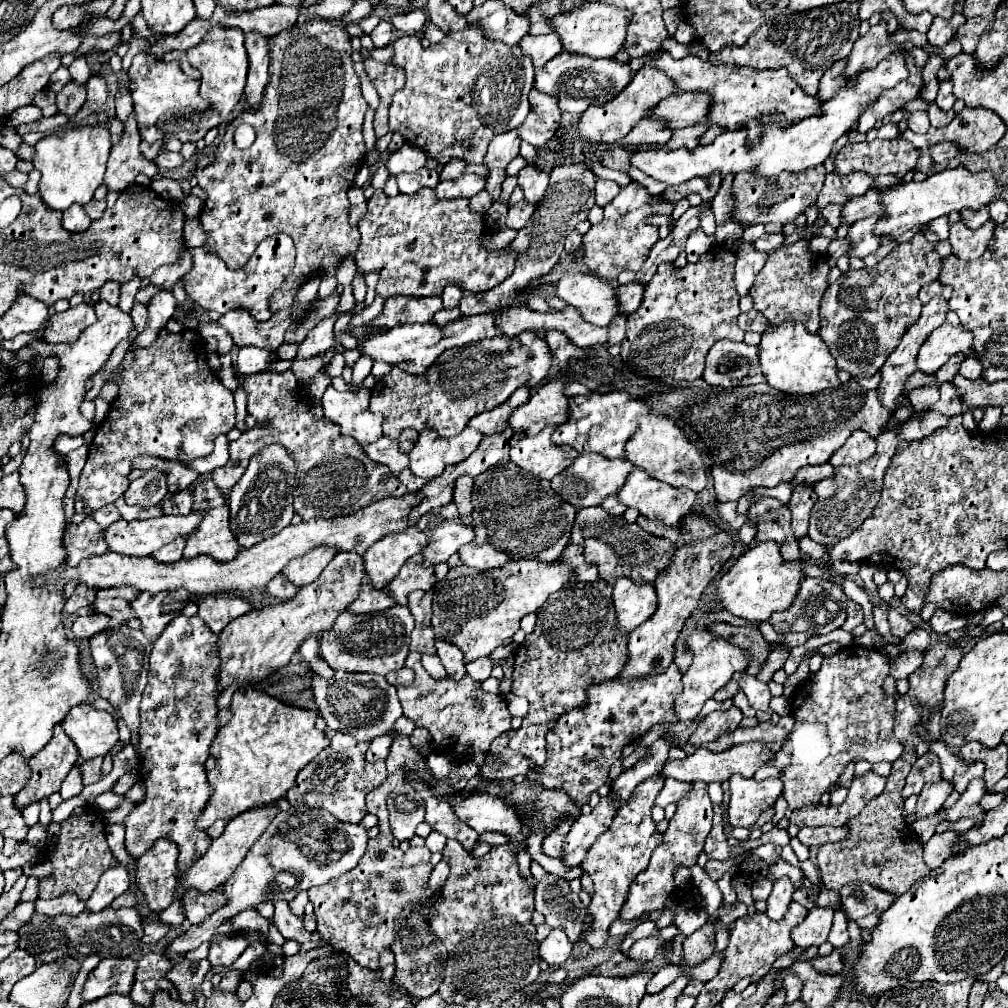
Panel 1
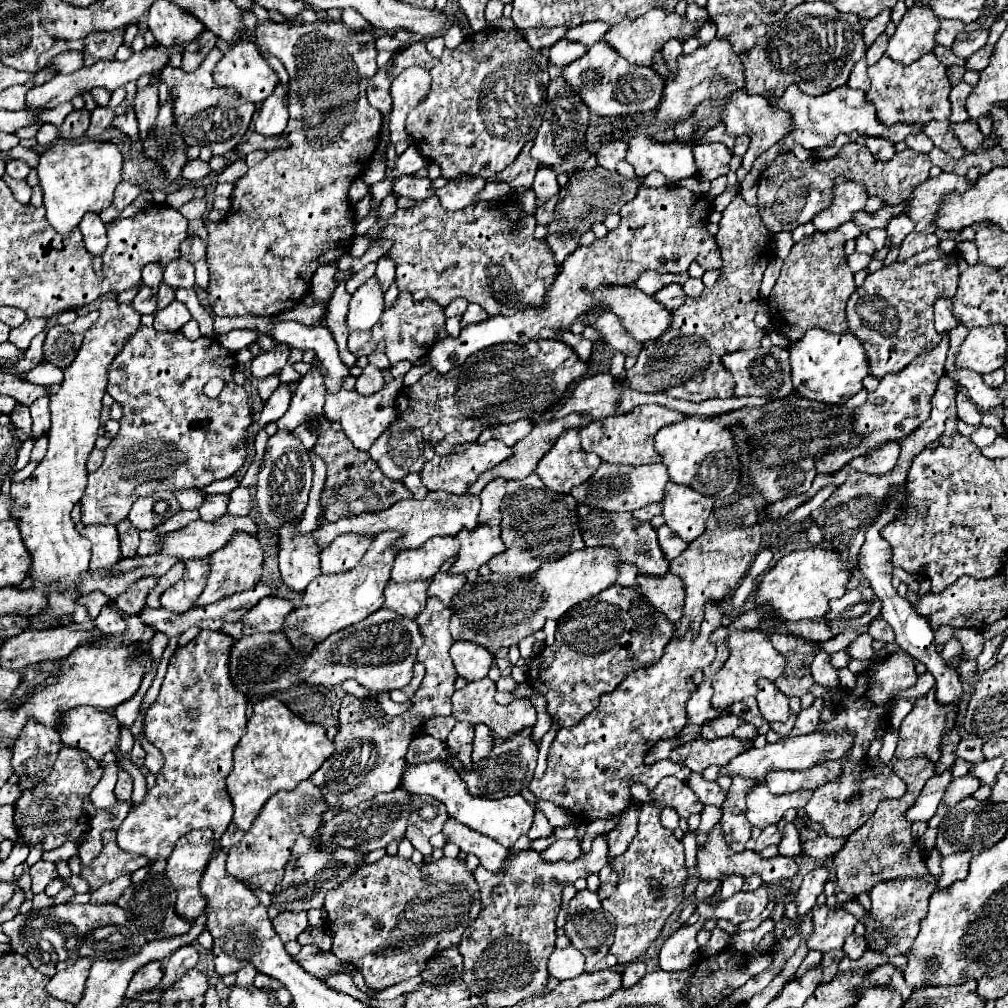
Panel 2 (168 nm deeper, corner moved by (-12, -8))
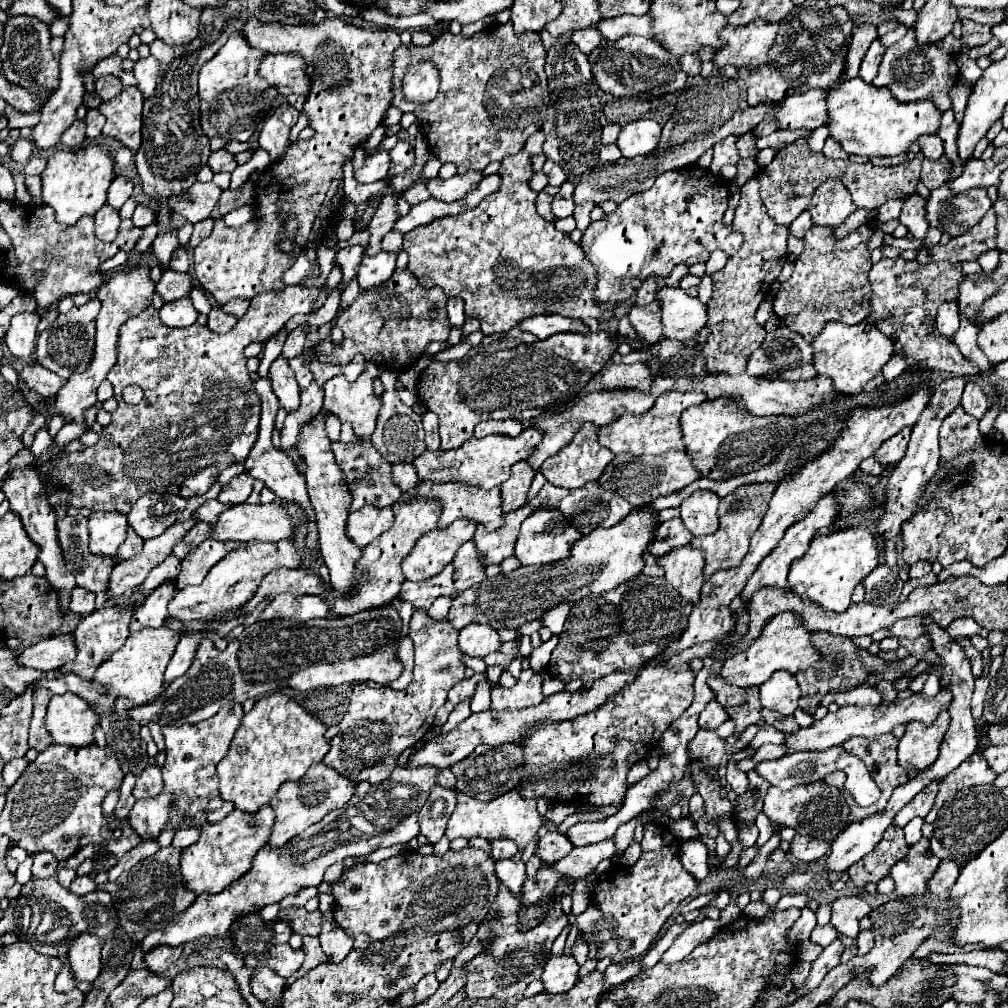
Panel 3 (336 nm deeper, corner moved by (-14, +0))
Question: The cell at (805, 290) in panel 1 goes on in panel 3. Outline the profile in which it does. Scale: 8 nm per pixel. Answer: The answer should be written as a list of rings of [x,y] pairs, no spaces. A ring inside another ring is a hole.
[[[812,226],[804,240],[804,252],[798,256],[794,264],[794,274],[782,284],[780,292],[774,298],[774,312],[776,316],[790,328],[796,330],[798,334],[804,336],[806,342],[812,342],[818,336],[818,330],[826,322],[844,322],[844,324],[858,324],[870,314],[870,282],[868,282],[868,272],[872,268],[870,260],[870,250],[868,242],[872,238],[874,230],[870,226],[860,226],[852,234],[848,234],[842,240],[832,238],[832,228],[826,226]]]

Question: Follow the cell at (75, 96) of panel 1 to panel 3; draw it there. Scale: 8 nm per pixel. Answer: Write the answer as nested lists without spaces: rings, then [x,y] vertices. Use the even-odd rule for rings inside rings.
[[[76,120],[64,134],[62,134],[62,144],[68,146],[68,148],[78,148],[84,140],[86,140],[86,124],[84,120]]]

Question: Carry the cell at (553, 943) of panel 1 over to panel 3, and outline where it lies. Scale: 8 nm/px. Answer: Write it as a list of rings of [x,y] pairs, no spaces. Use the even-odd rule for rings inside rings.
[[[552,956],[542,972],[544,992],[548,994],[566,994],[578,980],[578,964],[572,956]]]

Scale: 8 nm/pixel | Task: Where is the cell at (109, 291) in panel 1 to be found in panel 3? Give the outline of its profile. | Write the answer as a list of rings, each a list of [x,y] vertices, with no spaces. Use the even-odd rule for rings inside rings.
[[[166,268],[164,274],[162,274],[162,280],[156,284],[156,292],[166,300],[166,302],[172,302],[172,300],[178,300],[178,298],[184,298],[192,292],[194,288],[194,278],[192,274],[182,274],[182,272],[176,272],[172,268]]]

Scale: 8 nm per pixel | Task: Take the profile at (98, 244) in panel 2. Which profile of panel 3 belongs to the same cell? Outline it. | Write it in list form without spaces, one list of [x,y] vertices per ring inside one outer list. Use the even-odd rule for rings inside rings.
[[[106,204],[96,212],[94,218],[96,218],[96,236],[104,242],[114,242],[118,226],[120,226],[118,210]]]

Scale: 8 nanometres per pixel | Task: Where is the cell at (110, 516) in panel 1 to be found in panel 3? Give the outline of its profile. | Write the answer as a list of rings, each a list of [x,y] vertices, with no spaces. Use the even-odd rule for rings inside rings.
[[[128,528],[128,538],[124,540],[124,544],[118,548],[118,558],[120,560],[128,560],[128,558],[132,558],[132,556],[136,556],[140,550],[142,550],[142,544],[144,544],[144,540],[132,530],[132,528]]]

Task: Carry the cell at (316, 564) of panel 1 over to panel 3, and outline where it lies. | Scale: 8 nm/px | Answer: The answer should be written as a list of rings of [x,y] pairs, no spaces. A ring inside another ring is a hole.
[[[362,506],[362,510],[350,512],[346,532],[358,546],[368,546],[374,538],[382,532],[390,530],[394,524],[392,508],[378,508],[378,506]]]

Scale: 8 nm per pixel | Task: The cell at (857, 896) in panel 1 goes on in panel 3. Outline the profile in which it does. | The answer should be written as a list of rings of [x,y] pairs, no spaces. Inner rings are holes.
[[[920,838],[910,846],[906,858],[902,858],[902,862],[898,862],[890,872],[896,882],[896,892],[904,896],[926,896],[926,882],[936,872],[938,864],[940,860],[934,858],[928,838]]]

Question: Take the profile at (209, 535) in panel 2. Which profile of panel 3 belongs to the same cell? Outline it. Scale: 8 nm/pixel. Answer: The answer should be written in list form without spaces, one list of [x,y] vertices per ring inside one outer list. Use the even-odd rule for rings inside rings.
[[[274,500],[270,504],[236,504],[234,508],[220,514],[220,520],[214,524],[212,538],[216,540],[286,540],[294,534],[294,522],[288,516],[282,502]]]

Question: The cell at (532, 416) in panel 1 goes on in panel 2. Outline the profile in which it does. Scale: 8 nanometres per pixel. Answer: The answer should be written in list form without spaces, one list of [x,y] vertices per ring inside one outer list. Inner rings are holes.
[[[596,374],[580,380],[576,388],[570,394],[570,400],[566,400],[556,416],[552,420],[558,420],[560,416],[568,416],[572,412],[584,414],[588,418],[606,418],[610,414],[616,414],[616,402],[620,398],[620,390],[614,388],[610,374]]]

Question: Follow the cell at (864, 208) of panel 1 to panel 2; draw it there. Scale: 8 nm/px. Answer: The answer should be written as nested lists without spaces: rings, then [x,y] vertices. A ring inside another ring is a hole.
[[[942,172],[938,178],[930,178],[912,190],[912,194],[906,198],[904,214],[912,218],[912,222],[920,222],[922,218],[926,218],[938,208],[938,200],[946,192],[952,192],[952,190],[964,192],[970,186],[972,182],[968,182],[964,176]]]

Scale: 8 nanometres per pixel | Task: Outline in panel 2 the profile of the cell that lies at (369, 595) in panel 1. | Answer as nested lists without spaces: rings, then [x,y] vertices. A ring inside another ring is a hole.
[[[418,580],[418,582],[404,582],[404,584],[394,584],[388,582],[384,588],[384,608],[394,610],[396,614],[404,618],[416,618],[424,606],[426,606],[426,590],[428,590],[430,580]]]

